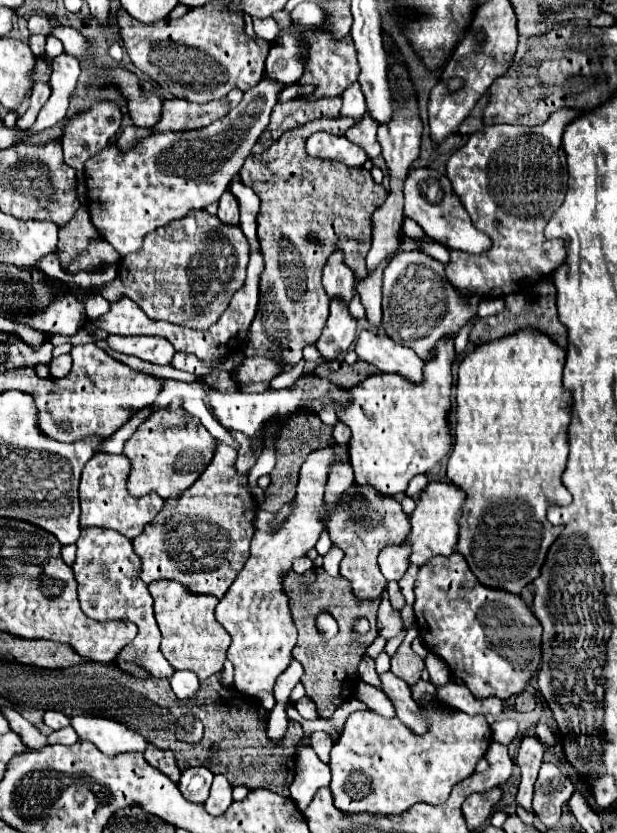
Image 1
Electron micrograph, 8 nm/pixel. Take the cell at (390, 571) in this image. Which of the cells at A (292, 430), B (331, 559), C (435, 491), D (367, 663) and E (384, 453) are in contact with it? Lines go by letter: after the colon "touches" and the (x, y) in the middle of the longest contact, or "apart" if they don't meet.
A: apart
B: apart
C: touches (410, 553)
D: apart
E: apart

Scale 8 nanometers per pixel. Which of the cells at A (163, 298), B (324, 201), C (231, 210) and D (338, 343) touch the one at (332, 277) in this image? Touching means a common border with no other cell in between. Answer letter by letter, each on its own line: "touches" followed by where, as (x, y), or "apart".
A: apart
B: touches (324, 267)
C: apart
D: touches (339, 301)

